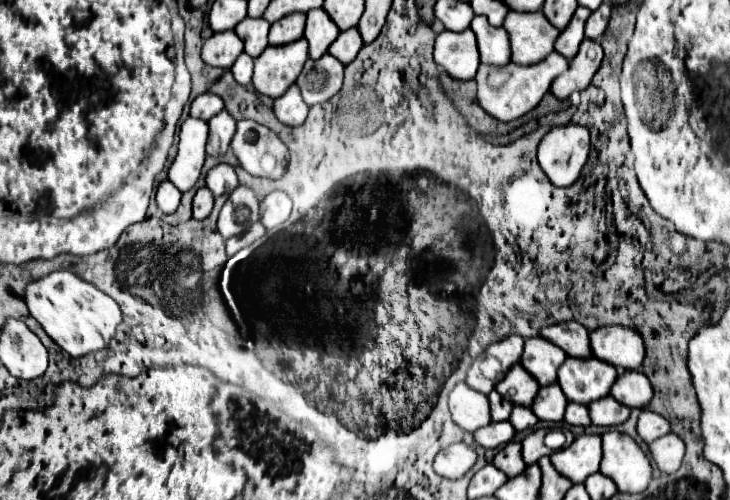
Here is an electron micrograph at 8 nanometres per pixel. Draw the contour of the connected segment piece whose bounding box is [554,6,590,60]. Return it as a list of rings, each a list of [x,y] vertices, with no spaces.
[[[578,6],[572,20],[568,22],[568,26],[560,32],[558,40],[554,42],[554,50],[558,54],[562,54],[566,60],[572,60],[578,52],[580,42],[584,40],[584,20],[590,16],[590,10],[584,6]]]

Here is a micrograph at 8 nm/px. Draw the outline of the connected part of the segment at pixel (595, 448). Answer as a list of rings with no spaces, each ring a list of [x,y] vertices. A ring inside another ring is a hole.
[[[582,434],[568,448],[562,448],[550,456],[554,468],[572,484],[582,484],[586,476],[598,472],[602,460],[600,436]]]

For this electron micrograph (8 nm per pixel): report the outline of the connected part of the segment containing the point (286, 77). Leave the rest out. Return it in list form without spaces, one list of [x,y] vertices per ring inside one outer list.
[[[304,38],[284,46],[268,46],[254,60],[252,84],[256,92],[270,98],[282,96],[290,88],[290,84],[296,82],[306,60],[308,44]]]

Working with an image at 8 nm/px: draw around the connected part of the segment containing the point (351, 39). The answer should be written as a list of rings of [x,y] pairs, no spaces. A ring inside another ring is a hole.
[[[352,28],[352,30],[340,32],[340,36],[330,44],[328,52],[346,66],[356,58],[360,48],[362,48],[362,38],[358,36],[358,30]]]

